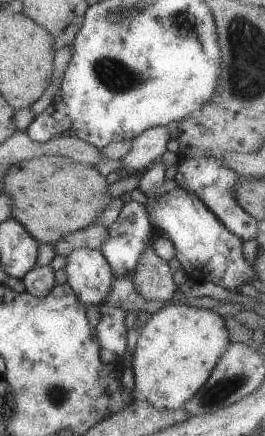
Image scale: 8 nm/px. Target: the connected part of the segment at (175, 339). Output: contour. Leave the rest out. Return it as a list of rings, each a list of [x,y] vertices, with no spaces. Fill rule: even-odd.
[[[169,304],[150,316],[141,328],[132,372],[134,393],[156,410],[178,410],[206,384],[220,356],[230,346],[225,318],[212,309]]]

